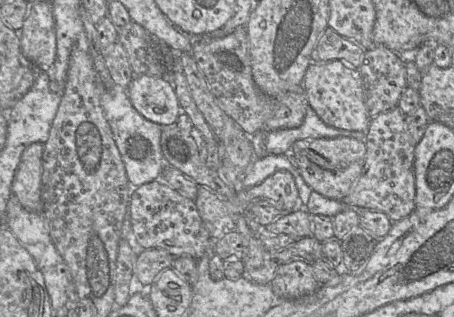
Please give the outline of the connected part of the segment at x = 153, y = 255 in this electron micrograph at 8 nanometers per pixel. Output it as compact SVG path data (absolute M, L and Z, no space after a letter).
M160 248L139 250L136 256L133 277L143 286L150 286L174 260L168 251Z

